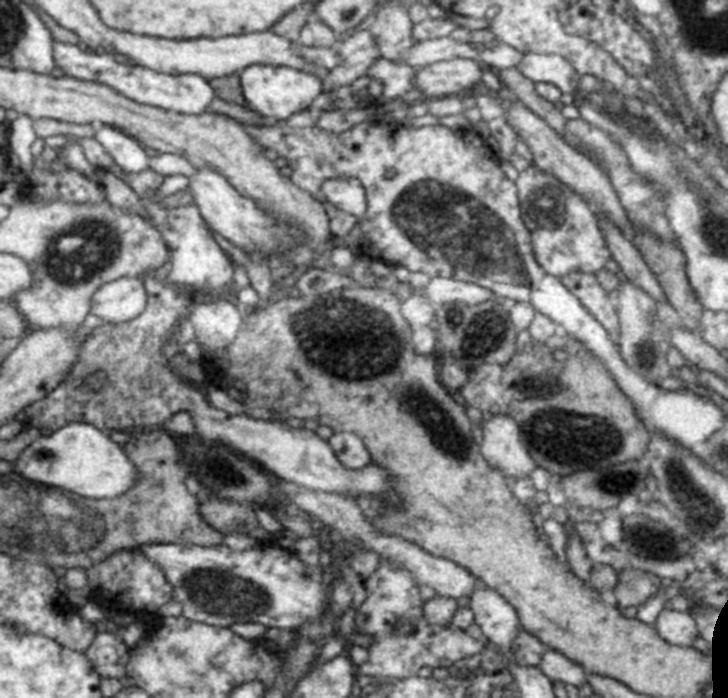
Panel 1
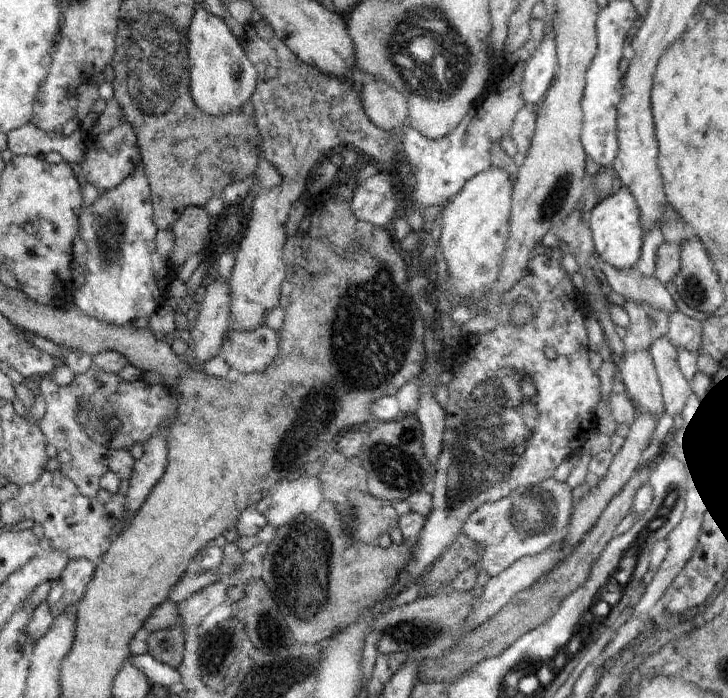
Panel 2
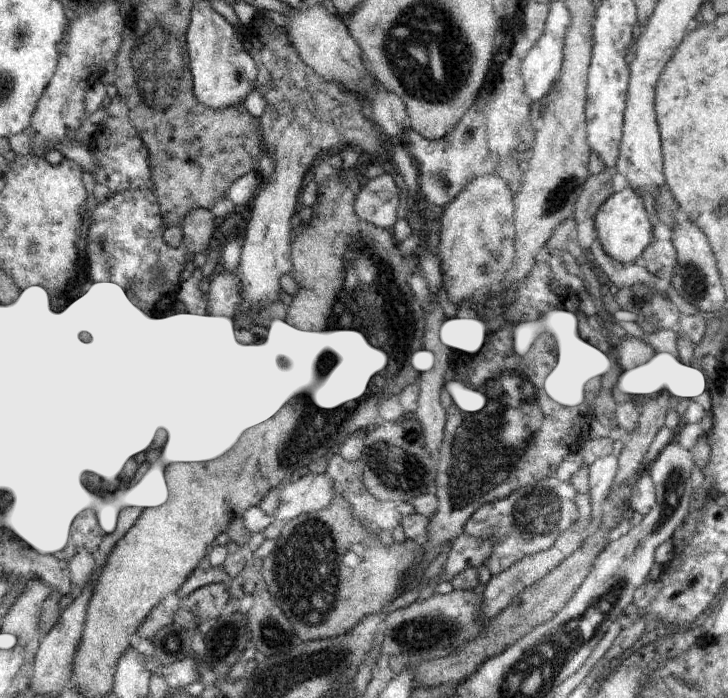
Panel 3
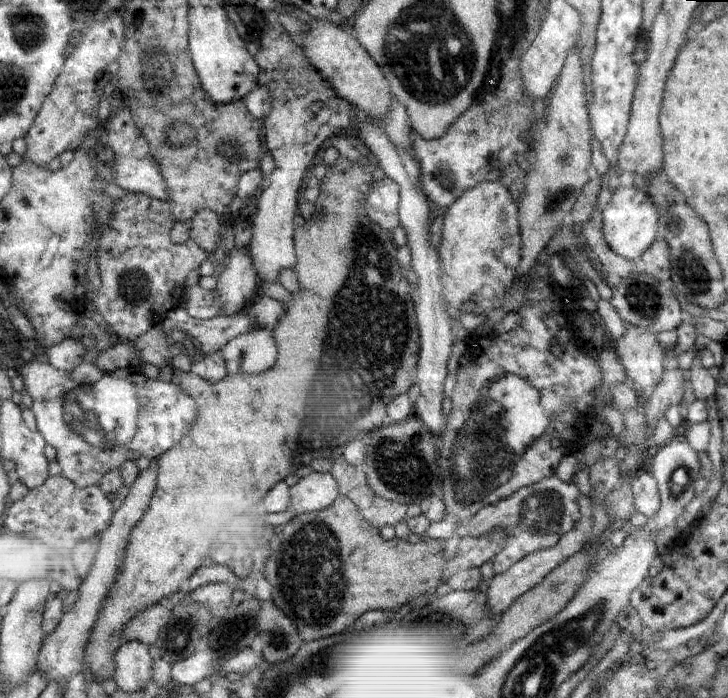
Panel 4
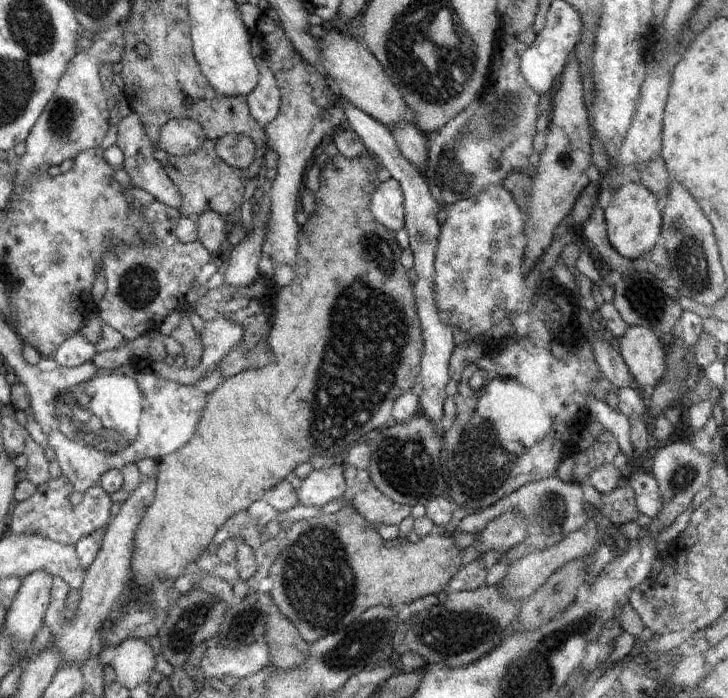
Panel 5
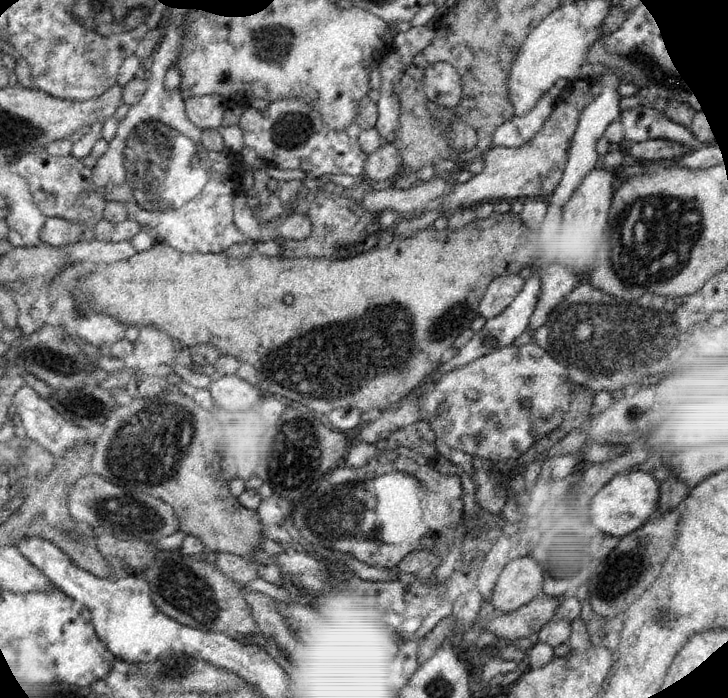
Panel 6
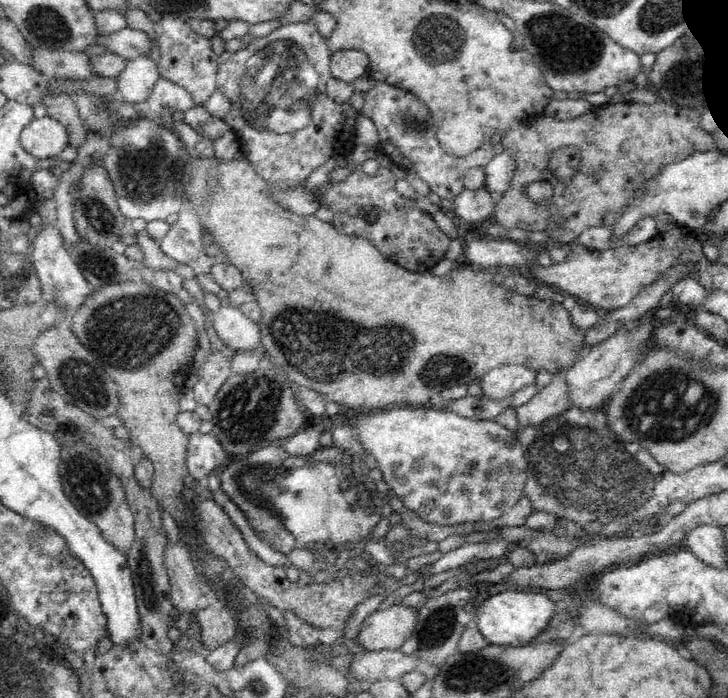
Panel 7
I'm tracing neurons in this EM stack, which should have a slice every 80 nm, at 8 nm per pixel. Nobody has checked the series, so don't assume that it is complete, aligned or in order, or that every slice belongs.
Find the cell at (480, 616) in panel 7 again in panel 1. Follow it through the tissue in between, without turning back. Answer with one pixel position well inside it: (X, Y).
(276, 91)

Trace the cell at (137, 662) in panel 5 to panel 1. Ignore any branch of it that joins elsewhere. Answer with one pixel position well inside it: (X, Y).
(680, 627)

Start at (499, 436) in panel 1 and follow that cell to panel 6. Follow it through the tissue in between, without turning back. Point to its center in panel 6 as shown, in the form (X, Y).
(230, 394)

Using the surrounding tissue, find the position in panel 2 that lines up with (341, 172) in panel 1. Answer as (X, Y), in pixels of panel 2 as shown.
(537, 304)

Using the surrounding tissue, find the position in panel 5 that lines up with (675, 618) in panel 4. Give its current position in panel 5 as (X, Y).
(675, 618)

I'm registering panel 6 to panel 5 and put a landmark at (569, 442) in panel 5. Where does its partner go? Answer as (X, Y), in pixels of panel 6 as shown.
(401, 571)

